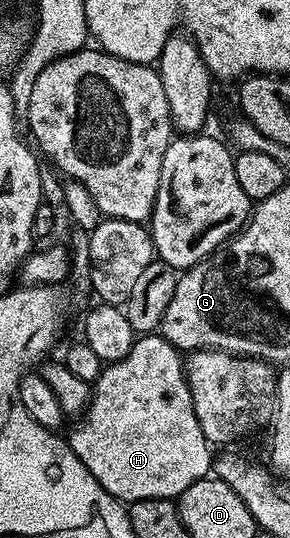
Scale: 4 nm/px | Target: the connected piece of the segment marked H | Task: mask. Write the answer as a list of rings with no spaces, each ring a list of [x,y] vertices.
[[[158,332],[136,336],[135,345],[129,351],[129,355],[125,355],[125,359],[104,364],[101,375],[93,383],[91,402],[87,412],[83,414],[76,425],[79,426],[72,431],[71,437],[69,436],[71,450],[77,455],[77,459],[81,459],[81,463],[85,463],[89,475],[93,475],[93,479],[97,479],[97,483],[101,483],[101,487],[105,487],[105,491],[109,491],[109,495],[113,495],[124,503],[141,499],[177,499],[189,486],[212,472],[213,449],[207,436],[201,431],[201,423],[197,423],[197,411],[193,411],[193,395],[187,386],[184,358],[181,356],[180,350],[170,345],[164,337],[160,337]]]

